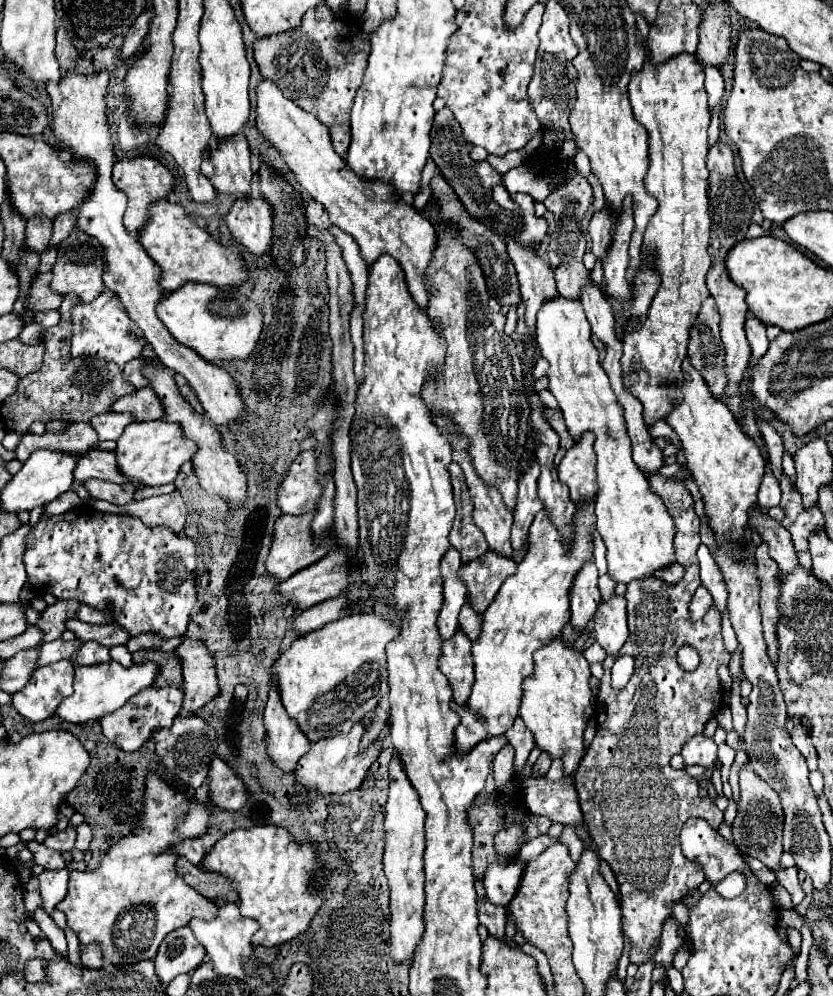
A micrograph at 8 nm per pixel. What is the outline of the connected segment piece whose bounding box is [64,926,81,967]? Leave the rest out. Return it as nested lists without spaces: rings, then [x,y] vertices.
[[[66,926],[64,932],[68,946],[68,960],[72,964],[81,967],[79,940],[73,930],[71,930],[68,926]]]

